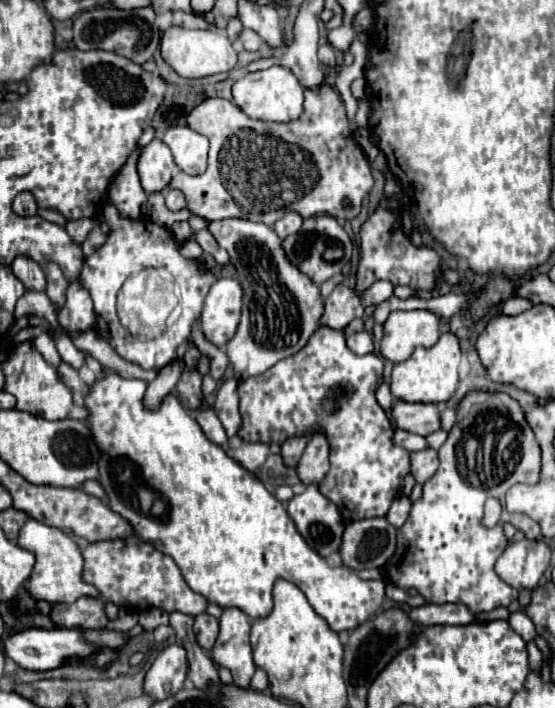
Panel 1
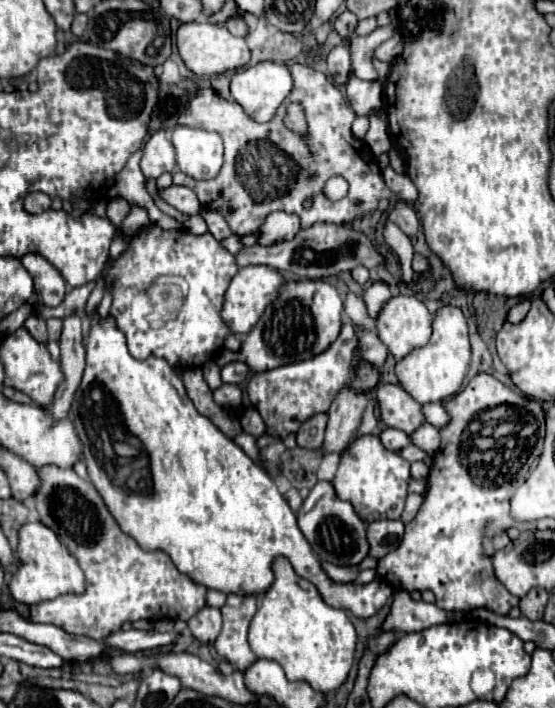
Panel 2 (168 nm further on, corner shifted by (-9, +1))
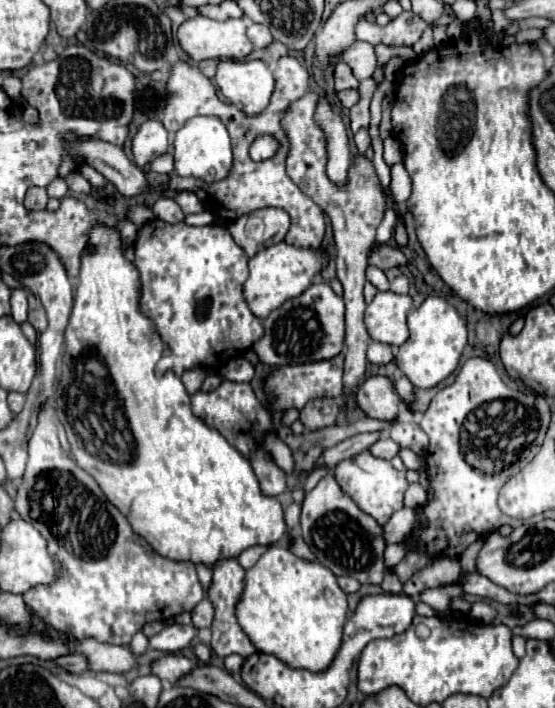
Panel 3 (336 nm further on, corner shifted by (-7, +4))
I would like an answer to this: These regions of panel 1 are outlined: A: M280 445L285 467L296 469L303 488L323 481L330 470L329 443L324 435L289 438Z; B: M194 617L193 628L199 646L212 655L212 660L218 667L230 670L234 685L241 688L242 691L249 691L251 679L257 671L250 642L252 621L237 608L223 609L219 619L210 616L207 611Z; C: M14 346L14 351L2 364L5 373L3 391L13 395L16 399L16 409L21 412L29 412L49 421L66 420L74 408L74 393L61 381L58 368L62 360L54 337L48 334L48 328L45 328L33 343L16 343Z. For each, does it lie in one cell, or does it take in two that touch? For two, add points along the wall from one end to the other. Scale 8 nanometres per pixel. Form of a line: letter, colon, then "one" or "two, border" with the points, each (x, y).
A: two, border (308, 437), (295, 466), (296, 468)
B: two, border (219, 619), (218, 635), (210, 652)
C: two, border (33, 343), (32, 345), (40, 355), (57, 369)

